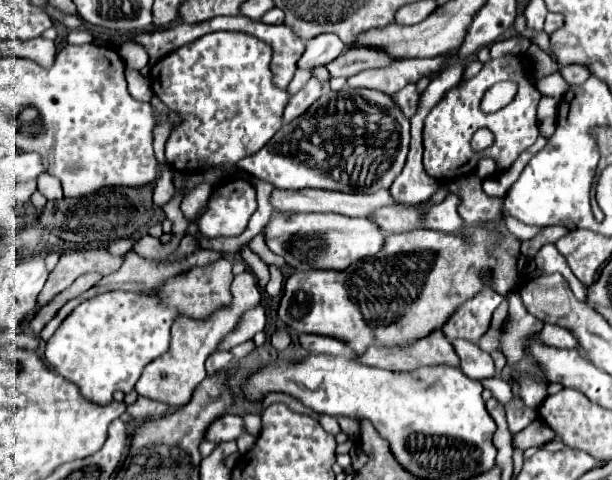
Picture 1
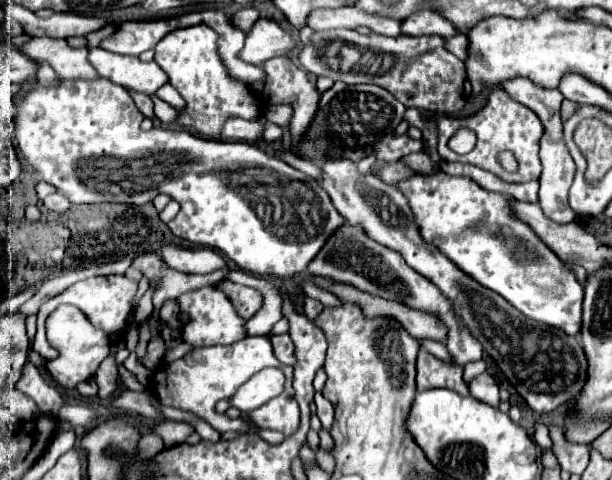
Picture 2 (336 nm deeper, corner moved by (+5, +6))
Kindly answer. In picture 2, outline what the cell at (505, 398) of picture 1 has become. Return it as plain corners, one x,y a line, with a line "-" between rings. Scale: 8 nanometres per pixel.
423,342
421,346
423,346
425,350
429,350
431,354
435,354
437,358
441,358
441,360
445,360
445,362
453,362
453,356
451,356
449,348
447,348
443,342

